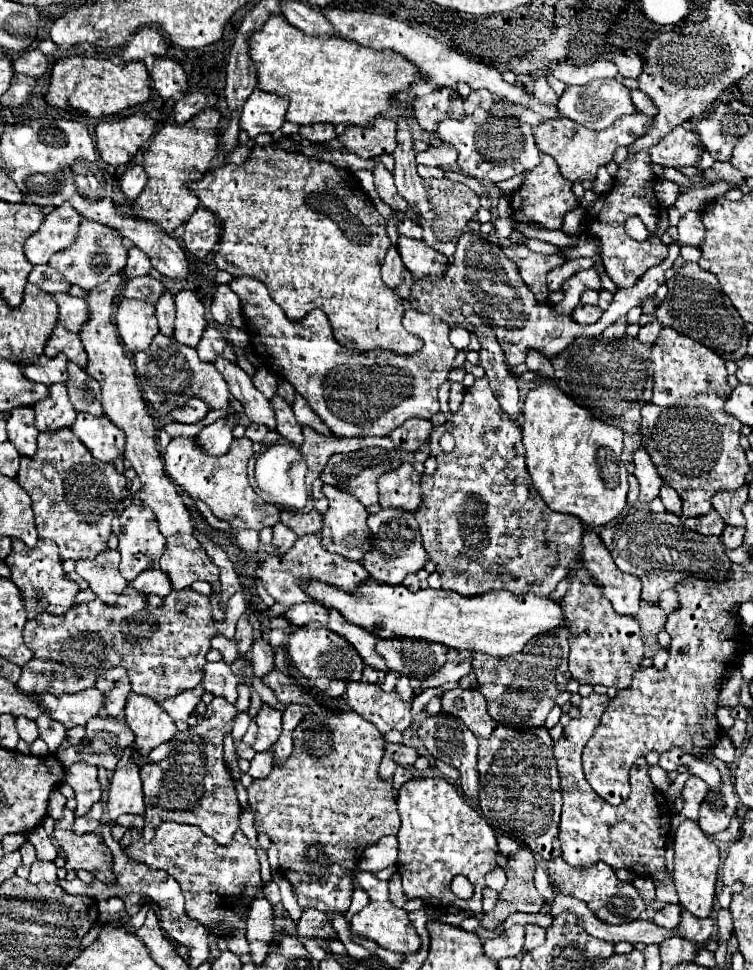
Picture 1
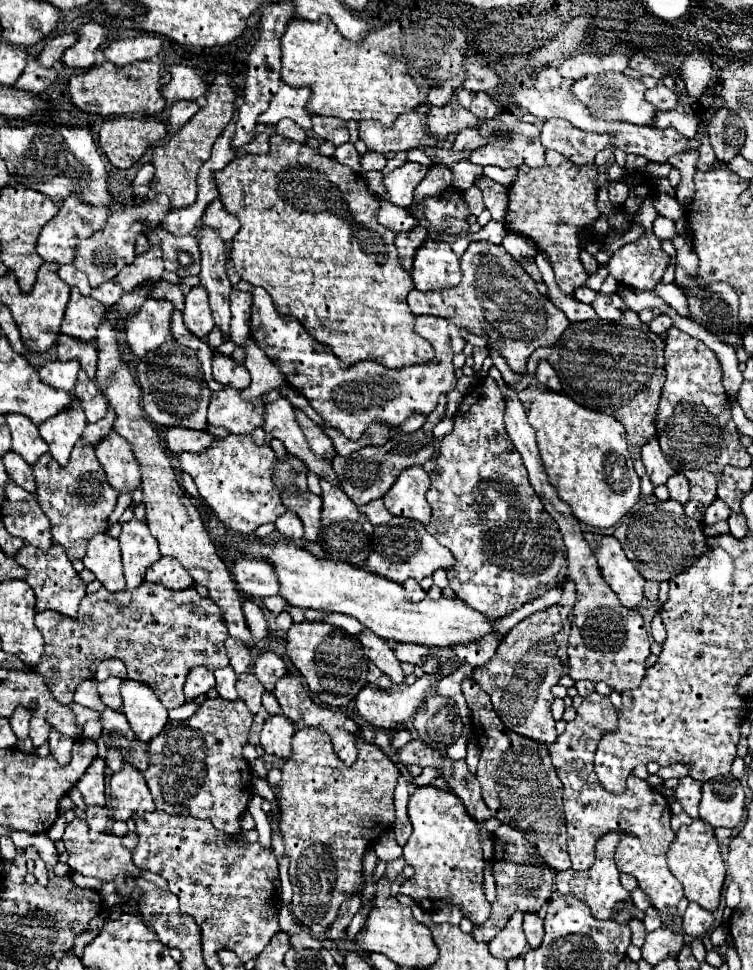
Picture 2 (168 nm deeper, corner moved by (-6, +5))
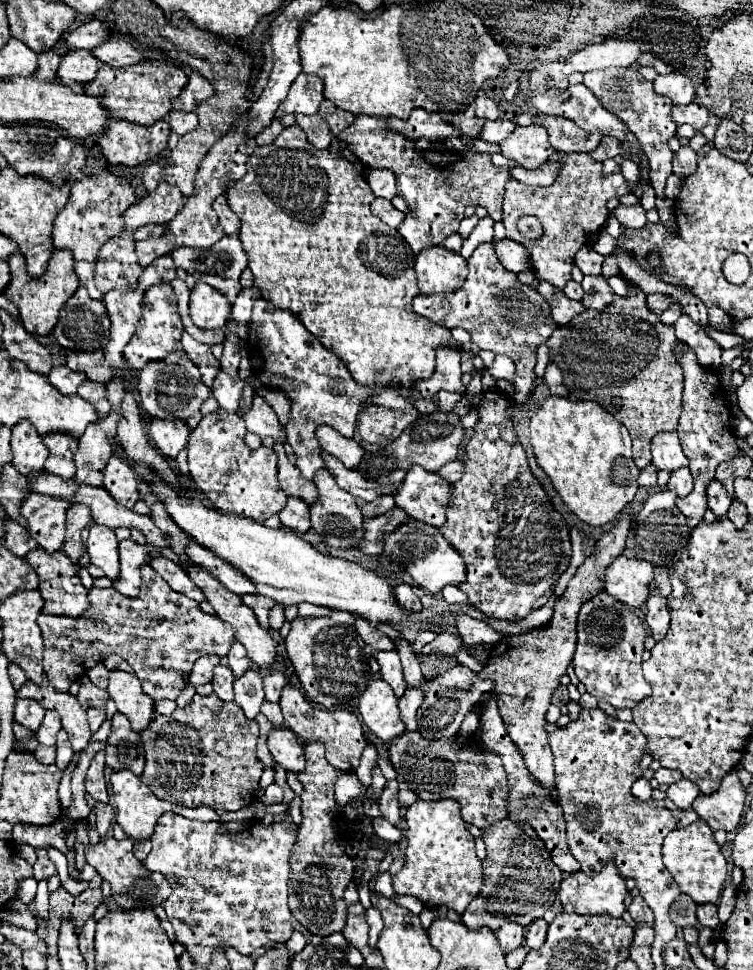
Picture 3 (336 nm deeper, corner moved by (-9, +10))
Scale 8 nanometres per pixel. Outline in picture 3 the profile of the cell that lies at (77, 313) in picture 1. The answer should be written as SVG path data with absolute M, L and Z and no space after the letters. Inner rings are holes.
M84 285L78 287L78 291L64 303L58 315L58 323L52 329L52 335L56 341L70 351L98 351L104 349L110 339L110 319L106 313L106 307L102 301L90 299Z

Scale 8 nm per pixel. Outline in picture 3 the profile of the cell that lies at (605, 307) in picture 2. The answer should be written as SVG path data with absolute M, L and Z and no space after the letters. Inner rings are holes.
M586 275L582 281L582 287L584 287L584 297L580 303L586 309L602 311L614 299L614 291L610 289L610 285L606 283L606 279L602 275L598 275L598 277Z

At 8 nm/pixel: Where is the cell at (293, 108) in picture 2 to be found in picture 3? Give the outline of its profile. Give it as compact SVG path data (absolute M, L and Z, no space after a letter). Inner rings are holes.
M300 73L298 79L292 83L288 97L278 105L276 115L278 117L284 117L288 113L292 113L292 115L298 115L298 113L314 115L318 111L322 99L324 99L322 79L318 79L316 75Z

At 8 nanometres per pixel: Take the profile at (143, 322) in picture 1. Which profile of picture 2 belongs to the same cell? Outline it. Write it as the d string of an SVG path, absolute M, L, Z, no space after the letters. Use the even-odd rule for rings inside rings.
M147 298L143 308L125 322L127 344L135 356L141 358L171 338L171 310L171 302Z

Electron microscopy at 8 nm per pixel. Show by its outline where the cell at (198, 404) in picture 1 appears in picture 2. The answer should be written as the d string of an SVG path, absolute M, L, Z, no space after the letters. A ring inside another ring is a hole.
M235 388L213 392L207 424L223 426L233 434L251 434L263 424L261 398L243 400Z

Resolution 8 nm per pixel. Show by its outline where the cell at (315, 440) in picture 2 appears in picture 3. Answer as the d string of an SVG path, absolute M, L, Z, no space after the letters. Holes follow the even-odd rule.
M326 425L318 427L316 437L318 437L322 449L326 453L334 455L338 461L342 461L348 469L356 469L358 463L362 461L364 449L354 439L346 439L338 431L334 431L332 427L326 427Z

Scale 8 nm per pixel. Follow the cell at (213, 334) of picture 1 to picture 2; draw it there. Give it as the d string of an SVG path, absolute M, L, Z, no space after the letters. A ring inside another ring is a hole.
M213 350L213 378L235 390L247 388L251 382L251 374L245 364L239 364L231 356L225 356L217 350Z

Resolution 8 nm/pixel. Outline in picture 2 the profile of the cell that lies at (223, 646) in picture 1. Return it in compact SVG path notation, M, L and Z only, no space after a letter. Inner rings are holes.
M225 640L225 648L227 648L227 656L231 660L231 666L235 668L237 674L247 672L249 664L251 664L251 654L249 648L243 648L243 644L239 644L239 640Z

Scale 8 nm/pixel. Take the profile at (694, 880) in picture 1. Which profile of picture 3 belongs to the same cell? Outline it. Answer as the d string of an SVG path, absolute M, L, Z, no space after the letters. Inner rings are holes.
M700 819L690 823L688 827L674 829L666 839L662 847L662 859L674 881L678 883L680 891L690 895L694 903L704 905L704 903L718 903L724 881L726 881L726 859L720 851L720 847L714 841L714 831Z

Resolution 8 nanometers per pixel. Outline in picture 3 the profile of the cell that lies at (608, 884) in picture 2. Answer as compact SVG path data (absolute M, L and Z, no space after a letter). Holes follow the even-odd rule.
M608 863L598 875L592 875L592 877L584 875L582 871L564 875L562 885L558 889L558 899L566 913L578 913L578 915L608 913L612 917L622 917L622 913L626 911L626 907L624 907L626 893L628 893L628 889L624 885L624 879L620 879L618 869L612 863Z

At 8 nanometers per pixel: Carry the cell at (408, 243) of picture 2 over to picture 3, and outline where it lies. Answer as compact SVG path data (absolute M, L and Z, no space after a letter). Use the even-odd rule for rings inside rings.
M358 115L338 139L348 145L366 169L388 169L394 173L398 195L408 203L406 217L398 231L416 255L426 247L442 245L448 235L456 233L468 205L482 205L494 221L502 219L502 195L512 175L506 167L492 165L490 155L472 151L470 139L464 139L464 149L460 153L422 151L416 149L414 141L388 129L386 119L366 115Z

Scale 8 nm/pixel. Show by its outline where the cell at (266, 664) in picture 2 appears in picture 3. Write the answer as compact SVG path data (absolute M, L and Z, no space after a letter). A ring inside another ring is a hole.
M272 671L270 675L264 677L264 691L266 691L266 701L274 701L278 703L280 699L280 691L286 685L286 677L280 671Z

